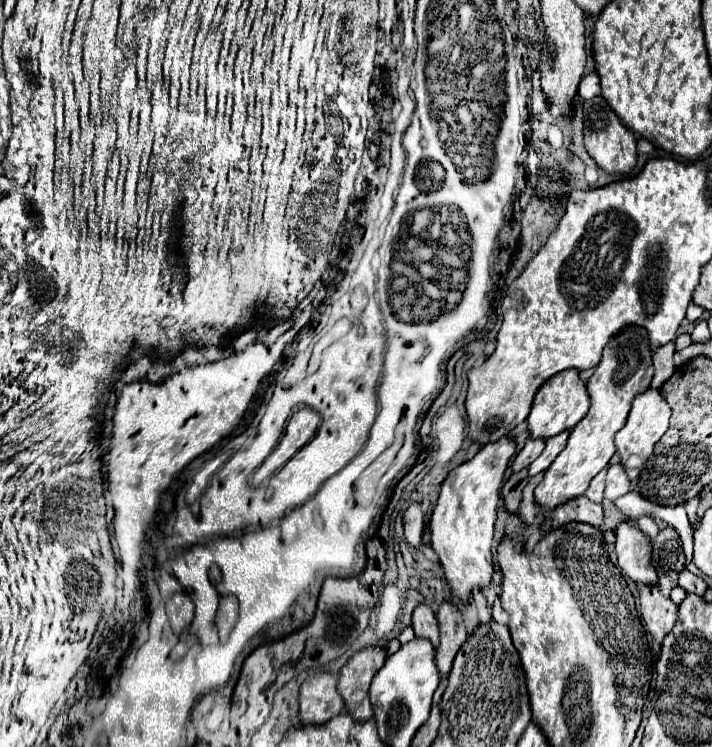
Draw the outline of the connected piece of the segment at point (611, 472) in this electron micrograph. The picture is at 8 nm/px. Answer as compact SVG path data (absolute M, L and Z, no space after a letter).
M610 464L606 474L606 498L616 500L630 492L630 480L620 464Z

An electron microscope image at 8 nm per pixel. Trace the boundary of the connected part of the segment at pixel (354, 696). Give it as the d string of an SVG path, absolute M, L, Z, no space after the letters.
M364 648L356 652L348 664L340 670L338 692L346 704L348 714L358 722L372 718L372 706L368 700L368 688L374 674L382 668L386 660L386 650L382 648Z

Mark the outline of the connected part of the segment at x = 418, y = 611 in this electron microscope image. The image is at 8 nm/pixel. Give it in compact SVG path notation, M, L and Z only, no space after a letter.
M420 604L420 606L414 608L414 612L412 612L412 628L414 628L416 636L430 640L434 648L438 646L438 622L436 622L434 612L426 604Z

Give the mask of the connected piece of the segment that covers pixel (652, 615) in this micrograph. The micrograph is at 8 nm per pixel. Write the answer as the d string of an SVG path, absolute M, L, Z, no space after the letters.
M658 586L640 588L640 616L652 638L660 644L678 618L678 606Z

